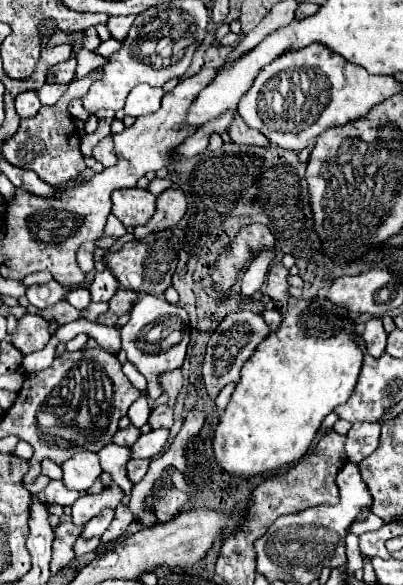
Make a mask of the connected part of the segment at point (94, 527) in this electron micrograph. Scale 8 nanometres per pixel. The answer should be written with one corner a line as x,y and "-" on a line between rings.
106,509
106,511
100,513
96,519
90,519
90,521
86,523
86,527
84,527
84,531
82,531
82,537
84,537
84,539
90,539
90,537
94,537
94,535
102,535
102,533
108,529
108,525
110,525
112,519
114,519
114,509

